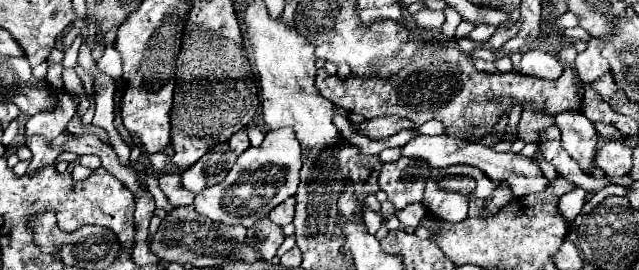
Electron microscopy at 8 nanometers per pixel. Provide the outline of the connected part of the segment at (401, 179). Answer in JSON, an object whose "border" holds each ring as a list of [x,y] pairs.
{"border":[[[401,157],[395,163],[385,163],[379,173],[379,187],[387,193],[387,201],[393,203],[393,207],[399,211],[411,203],[419,203],[423,199],[425,179],[411,179],[407,173],[417,171],[417,167],[429,167],[427,163],[421,163],[419,159]]]}

